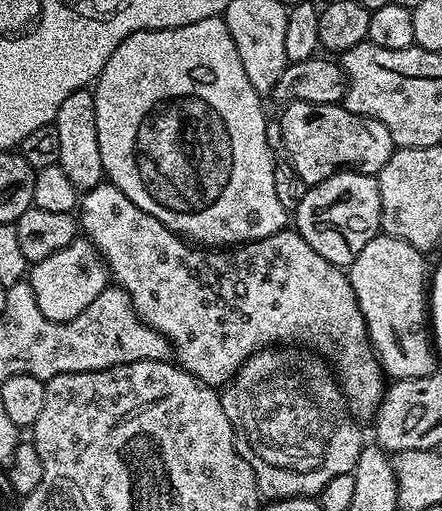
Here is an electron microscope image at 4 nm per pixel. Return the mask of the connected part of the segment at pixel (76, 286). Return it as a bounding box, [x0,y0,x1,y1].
[26,236,110,322]

